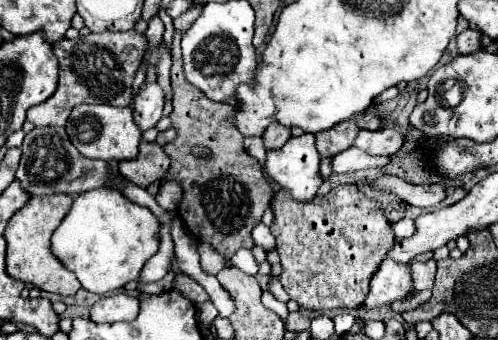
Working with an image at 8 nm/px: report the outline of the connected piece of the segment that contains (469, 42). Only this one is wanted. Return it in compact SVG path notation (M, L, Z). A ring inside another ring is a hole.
M464 30L460 36L458 36L458 50L460 54L472 54L476 50L482 48L482 40L480 40L480 32L478 30Z

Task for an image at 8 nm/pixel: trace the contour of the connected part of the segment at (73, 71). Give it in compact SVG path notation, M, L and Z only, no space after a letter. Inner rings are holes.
M90 32L76 40L60 40L54 46L54 54L60 62L58 90L42 104L28 110L28 120L34 126L66 126L68 114L80 104L132 104L132 80L146 52L146 36L142 32Z

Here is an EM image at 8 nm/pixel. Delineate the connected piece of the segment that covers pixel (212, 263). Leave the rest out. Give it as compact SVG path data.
M200 244L198 246L198 254L200 254L200 264L202 264L202 270L206 274L218 274L222 268L228 266L228 262L208 244Z

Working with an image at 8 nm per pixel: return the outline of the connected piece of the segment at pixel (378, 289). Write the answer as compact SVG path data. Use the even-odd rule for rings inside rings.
M384 258L370 280L370 294L366 298L368 308L392 304L414 292L412 274L408 264L400 264L392 258Z

